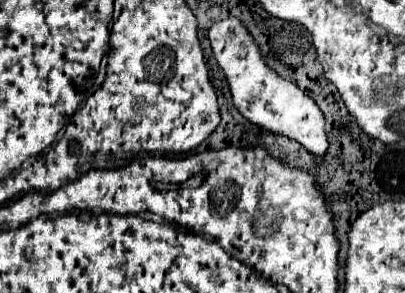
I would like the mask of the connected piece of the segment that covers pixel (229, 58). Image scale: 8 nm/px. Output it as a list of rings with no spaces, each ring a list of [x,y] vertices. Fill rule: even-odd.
[[[227,18],[215,22],[209,28],[207,36],[213,48],[213,56],[227,78],[233,104],[241,112],[241,116],[251,124],[267,128],[269,132],[285,134],[301,142],[307,148],[307,152],[311,151],[315,158],[323,160],[329,148],[323,112],[301,88],[297,88],[295,82],[281,78],[277,72],[273,72],[267,66],[247,26],[239,18]]]

